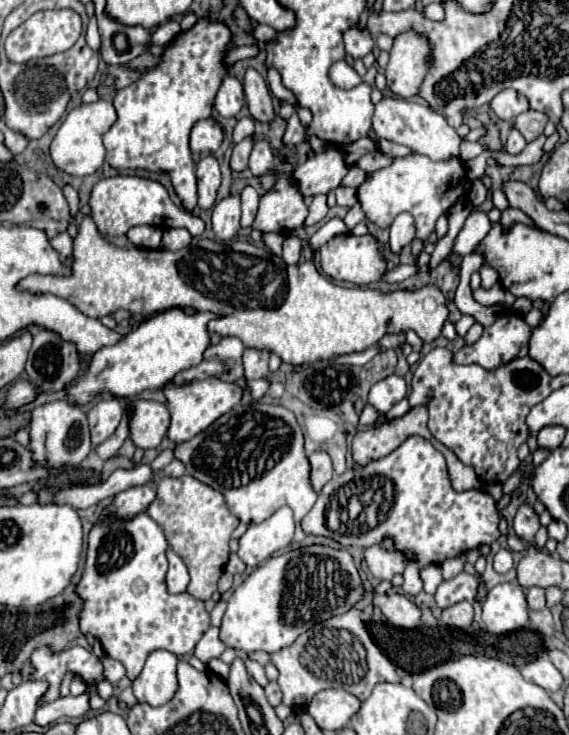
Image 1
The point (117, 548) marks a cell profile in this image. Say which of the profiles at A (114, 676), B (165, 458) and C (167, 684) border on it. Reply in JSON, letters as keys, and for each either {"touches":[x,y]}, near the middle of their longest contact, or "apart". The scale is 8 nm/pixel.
{"A":{"touches":[118,661]},"B":"apart","C":{"touches":[153,651]}}

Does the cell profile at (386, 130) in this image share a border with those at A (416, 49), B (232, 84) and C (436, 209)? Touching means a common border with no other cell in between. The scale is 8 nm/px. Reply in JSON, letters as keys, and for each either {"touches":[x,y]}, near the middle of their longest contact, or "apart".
{"A":{"touches":[406,98]},"B":"apart","C":{"touches":[433,159]}}

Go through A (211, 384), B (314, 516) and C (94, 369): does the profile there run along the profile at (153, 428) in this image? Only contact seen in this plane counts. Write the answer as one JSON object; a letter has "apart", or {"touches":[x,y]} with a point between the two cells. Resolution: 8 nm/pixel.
{"A":{"touches":[169,416]},"B":"apart","C":{"touches":[132,398]}}

